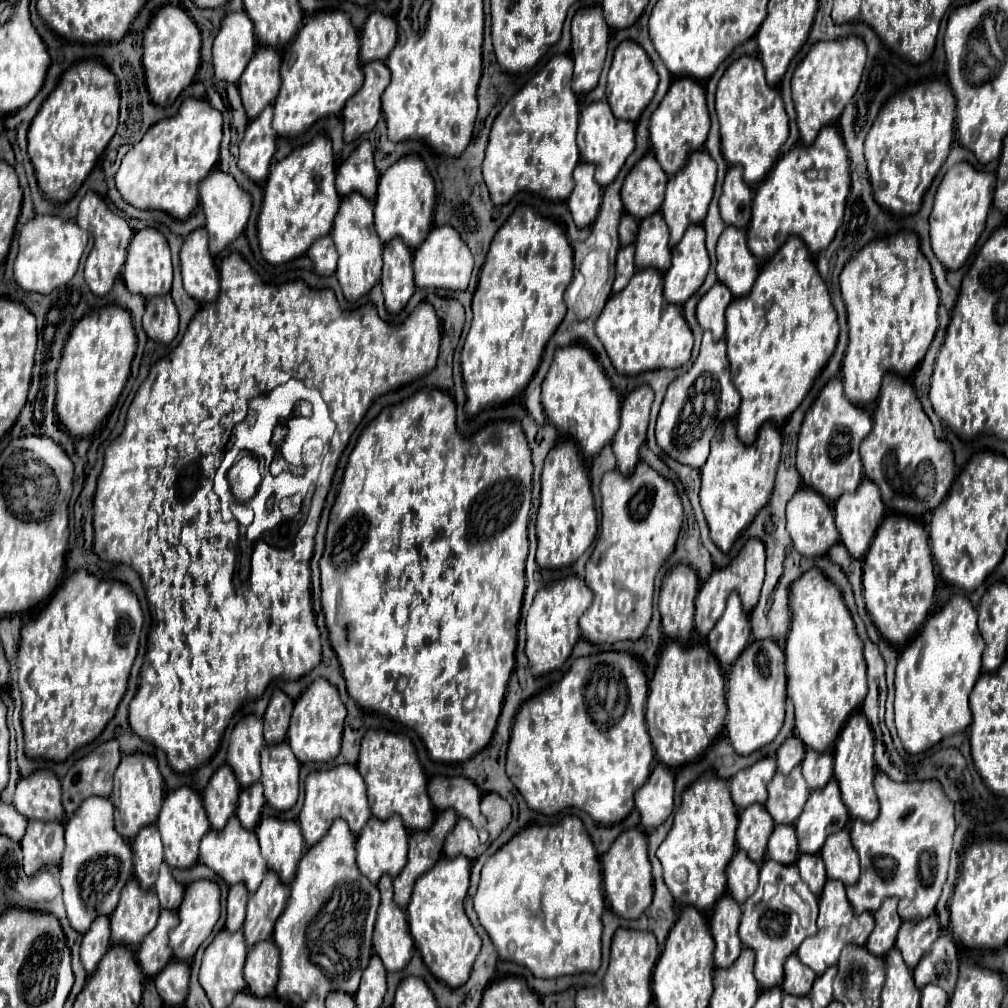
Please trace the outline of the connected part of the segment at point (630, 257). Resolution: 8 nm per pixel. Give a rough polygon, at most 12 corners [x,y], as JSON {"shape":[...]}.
{"shape":[[634,245],[616,257],[614,293],[622,291],[636,271]]}

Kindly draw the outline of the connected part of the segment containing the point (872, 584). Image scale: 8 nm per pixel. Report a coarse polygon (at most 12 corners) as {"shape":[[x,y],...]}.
{"shape":[[888,515],[864,555],[866,609],[886,641],[934,603],[924,525]]}

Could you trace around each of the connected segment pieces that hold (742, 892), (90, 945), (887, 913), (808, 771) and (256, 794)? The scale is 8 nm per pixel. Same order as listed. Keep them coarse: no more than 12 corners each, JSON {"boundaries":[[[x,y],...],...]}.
{"boundaries":[[[738,849],[726,867],[728,893],[742,905],[758,887],[758,863]],[[94,919],[82,939],[80,955],[88,973],[110,947],[110,921]],[[898,897],[874,911],[876,925],[866,949],[884,957],[894,947],[902,923]],[[806,751],[802,775],[810,789],[832,779],[830,753]],[[262,783],[242,789],[236,815],[256,829],[264,805]]]}

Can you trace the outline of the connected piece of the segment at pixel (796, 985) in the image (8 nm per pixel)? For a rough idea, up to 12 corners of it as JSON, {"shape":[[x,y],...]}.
{"shape":[[796,953],[786,959],[784,993],[808,995],[816,973]]}

